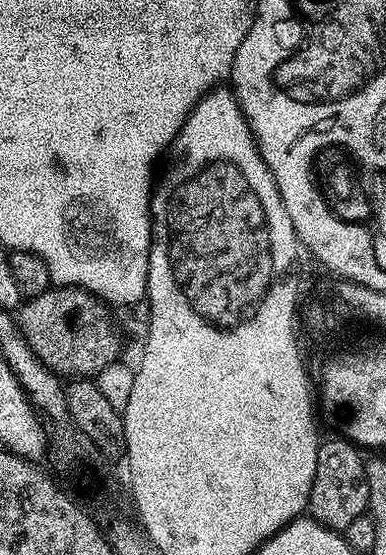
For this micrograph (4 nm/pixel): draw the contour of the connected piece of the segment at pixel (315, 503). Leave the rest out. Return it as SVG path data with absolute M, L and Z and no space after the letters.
M347 438L327 440L321 443L318 450L318 466L314 482L310 486L307 515L317 520L322 526L333 530L342 530L354 522L354 518L368 512L368 479L364 473L365 457L361 449Z

